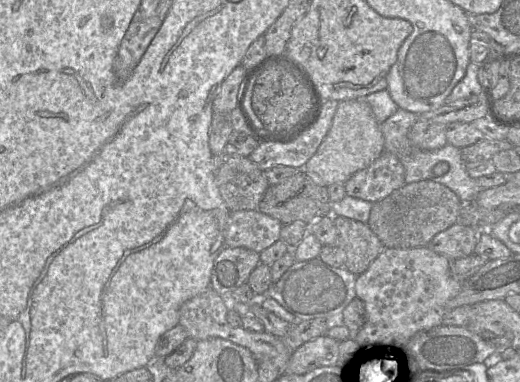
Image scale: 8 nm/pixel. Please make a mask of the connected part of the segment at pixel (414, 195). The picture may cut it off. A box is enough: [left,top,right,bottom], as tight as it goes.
[368,180,462,248]

